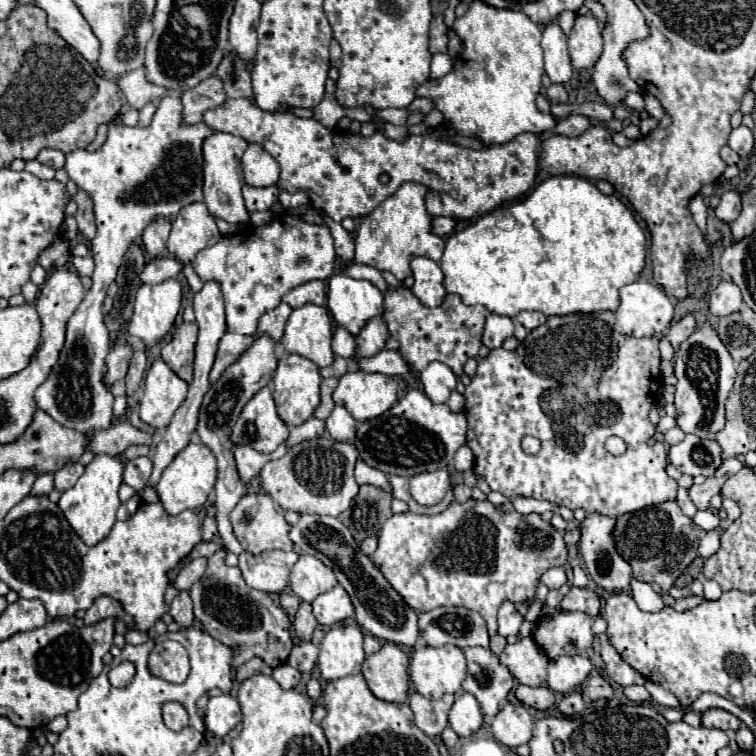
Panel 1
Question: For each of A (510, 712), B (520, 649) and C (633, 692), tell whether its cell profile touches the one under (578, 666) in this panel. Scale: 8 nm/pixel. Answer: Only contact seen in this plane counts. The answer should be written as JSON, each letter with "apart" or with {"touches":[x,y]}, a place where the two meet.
{"A":"apart","B":{"touches":[547,672]},"C":"apart"}

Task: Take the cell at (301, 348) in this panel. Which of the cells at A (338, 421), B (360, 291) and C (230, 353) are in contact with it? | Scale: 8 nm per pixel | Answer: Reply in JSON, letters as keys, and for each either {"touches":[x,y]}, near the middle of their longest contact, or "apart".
{"A":"apart","B":{"touches":[330,314]},"C":"apart"}

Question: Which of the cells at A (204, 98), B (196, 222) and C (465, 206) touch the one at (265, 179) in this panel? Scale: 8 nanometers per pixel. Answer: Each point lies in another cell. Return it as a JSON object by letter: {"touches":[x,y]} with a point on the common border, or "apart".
{"A":"apart","B":"apart","C":{"touches":[271,156]}}

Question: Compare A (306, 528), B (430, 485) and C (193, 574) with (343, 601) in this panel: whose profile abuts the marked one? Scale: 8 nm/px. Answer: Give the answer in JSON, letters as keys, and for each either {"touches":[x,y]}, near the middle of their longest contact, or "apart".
{"A":{"touches":[348,597]},"B":"apart","C":"apart"}

